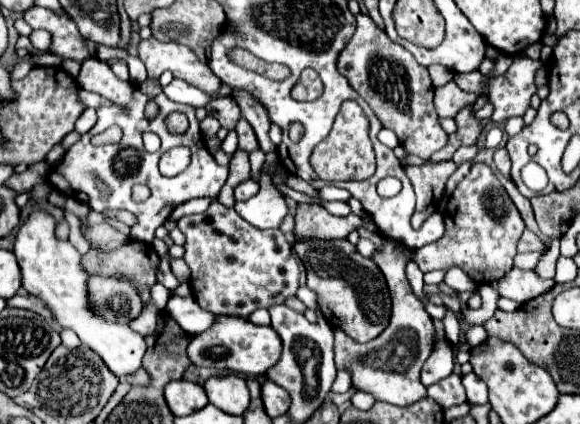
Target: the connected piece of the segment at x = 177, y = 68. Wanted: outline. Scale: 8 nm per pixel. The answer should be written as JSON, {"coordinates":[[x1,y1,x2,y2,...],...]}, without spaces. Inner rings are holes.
{"coordinates":[[150,37,138,45,138,55,148,69,148,79,158,79,164,71,170,69,174,77,184,79,212,97,220,91,220,79,216,79,210,67,196,59,192,49,184,45,160,43,158,39]]}

